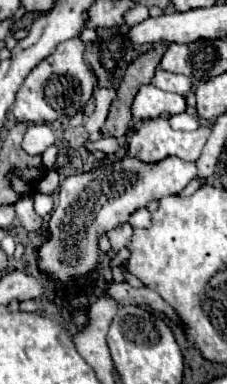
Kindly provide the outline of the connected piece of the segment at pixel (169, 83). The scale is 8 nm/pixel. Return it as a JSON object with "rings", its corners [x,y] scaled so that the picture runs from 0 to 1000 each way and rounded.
{"rings":[[[714,177],[687,188],[670,219],[696,224],[705,234],[775,240],[775,245],[819,245],[846,229],[846,208],[819,193],[767,193],[767,188],[731,188]]]}

